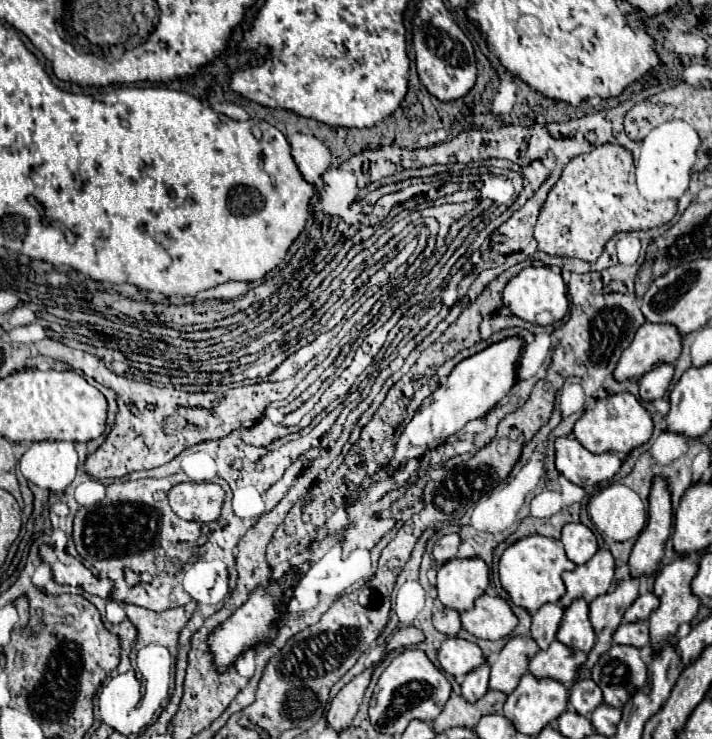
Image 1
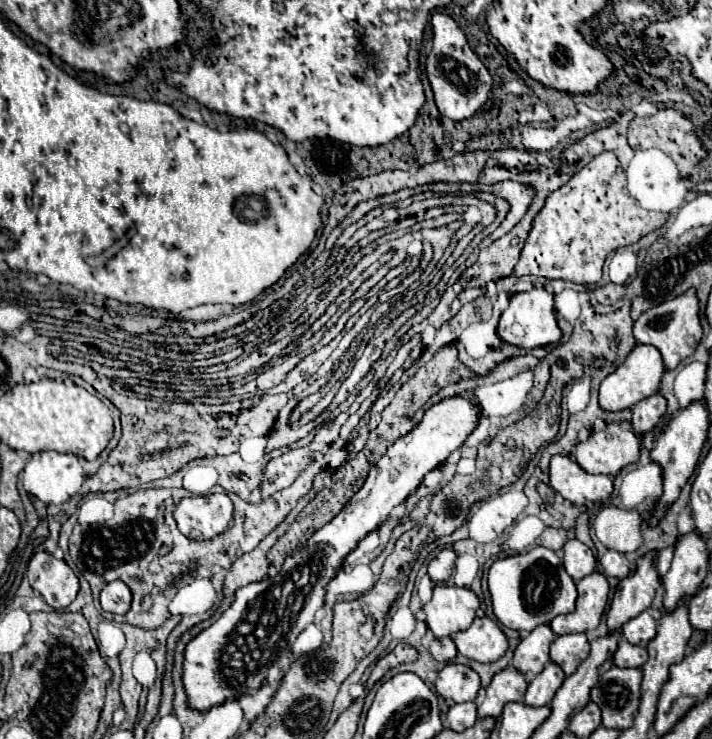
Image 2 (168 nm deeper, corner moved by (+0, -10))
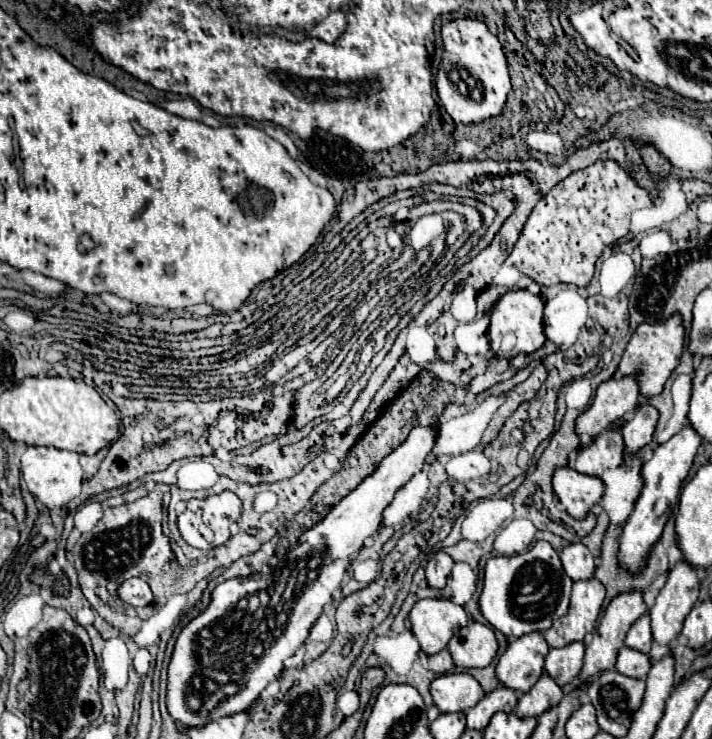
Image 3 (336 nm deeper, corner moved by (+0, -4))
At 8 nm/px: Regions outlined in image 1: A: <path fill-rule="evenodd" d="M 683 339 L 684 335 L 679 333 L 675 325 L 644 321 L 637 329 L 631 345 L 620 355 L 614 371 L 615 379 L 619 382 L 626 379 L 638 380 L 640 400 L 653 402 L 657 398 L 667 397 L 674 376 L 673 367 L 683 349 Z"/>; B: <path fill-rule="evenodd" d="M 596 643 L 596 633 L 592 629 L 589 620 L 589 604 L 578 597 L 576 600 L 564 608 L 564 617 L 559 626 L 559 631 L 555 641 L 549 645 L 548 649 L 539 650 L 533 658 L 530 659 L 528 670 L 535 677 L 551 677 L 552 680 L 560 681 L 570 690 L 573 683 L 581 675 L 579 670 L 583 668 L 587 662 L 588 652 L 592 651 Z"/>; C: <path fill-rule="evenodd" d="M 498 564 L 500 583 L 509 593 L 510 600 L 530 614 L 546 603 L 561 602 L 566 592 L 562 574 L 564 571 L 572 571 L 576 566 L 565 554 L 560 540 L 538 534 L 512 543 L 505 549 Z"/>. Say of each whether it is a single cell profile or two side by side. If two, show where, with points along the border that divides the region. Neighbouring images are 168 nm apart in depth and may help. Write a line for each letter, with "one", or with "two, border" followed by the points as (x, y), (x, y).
A: two, border (673, 364), (660, 361), (638, 380)
B: two, border (556, 639), (572, 648), (579, 648), (587, 652)
C: one

